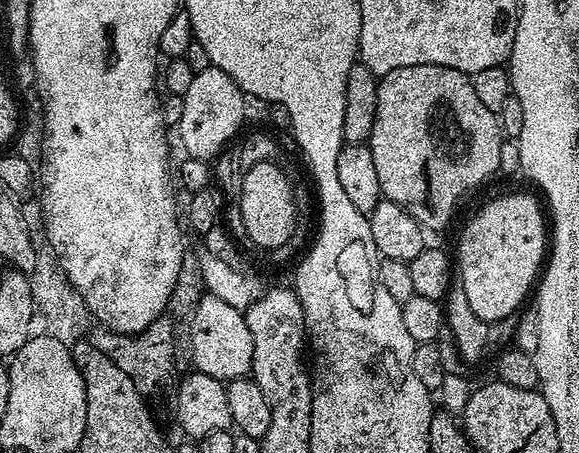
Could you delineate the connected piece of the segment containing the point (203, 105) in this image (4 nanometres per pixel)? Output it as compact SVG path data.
M208 66L196 72L194 81L190 81L190 89L183 95L182 119L178 126L180 143L184 146L184 155L189 159L212 161L212 158L235 137L240 126L246 123L246 96L240 86L222 69Z

